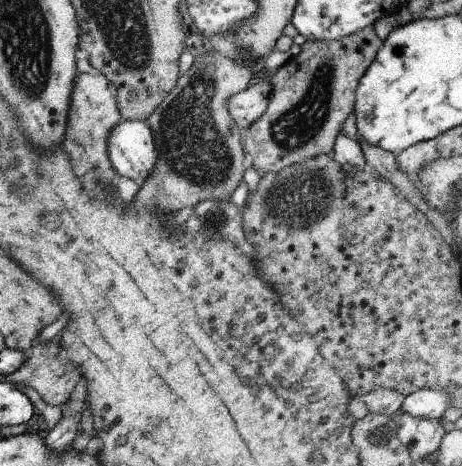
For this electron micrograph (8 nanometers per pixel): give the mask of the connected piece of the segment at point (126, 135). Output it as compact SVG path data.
M120 121L107 138L107 156L117 176L133 179L140 187L156 163L150 128L144 121Z

